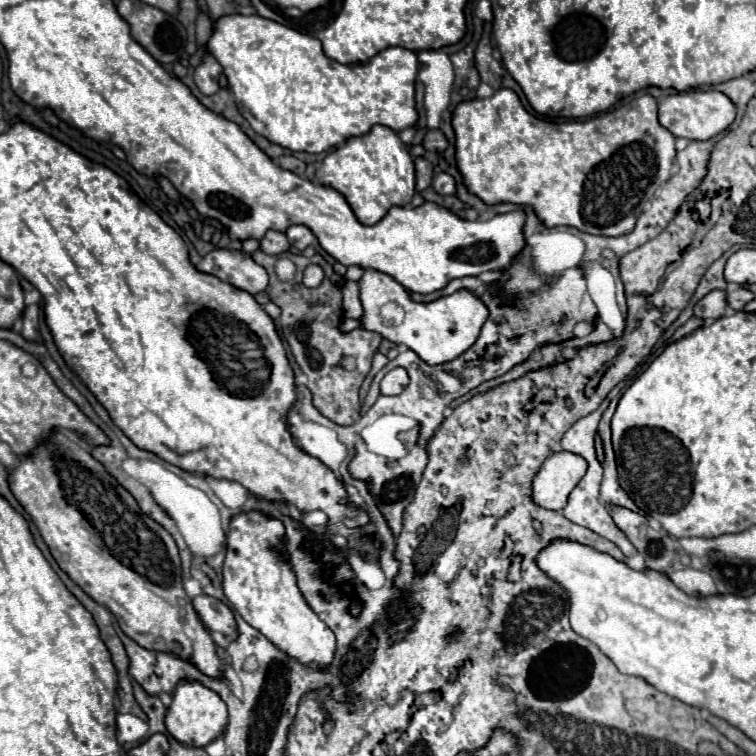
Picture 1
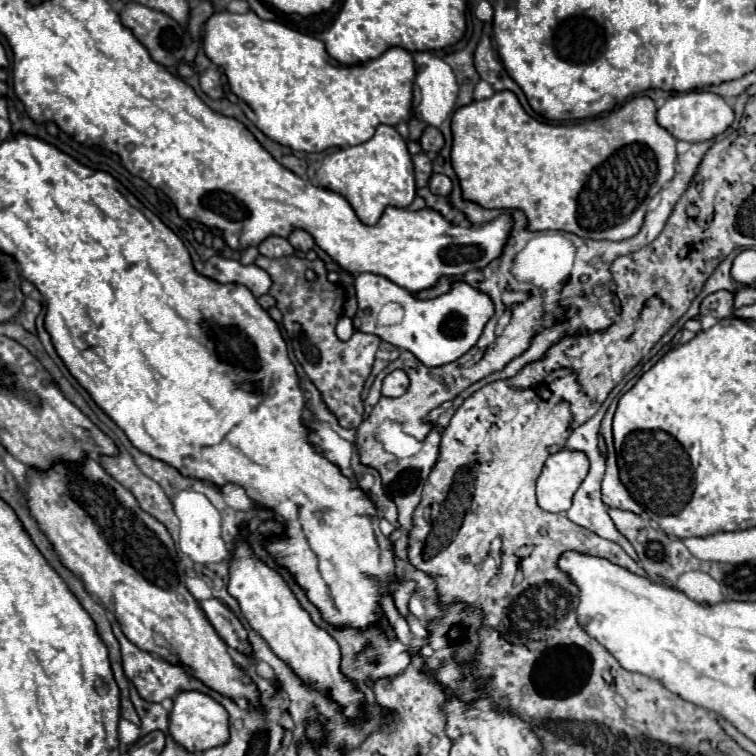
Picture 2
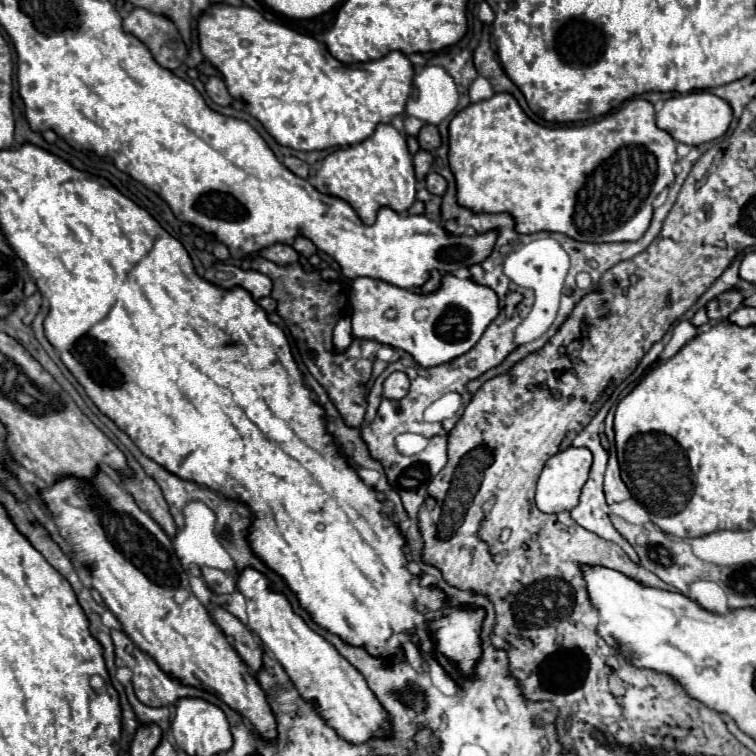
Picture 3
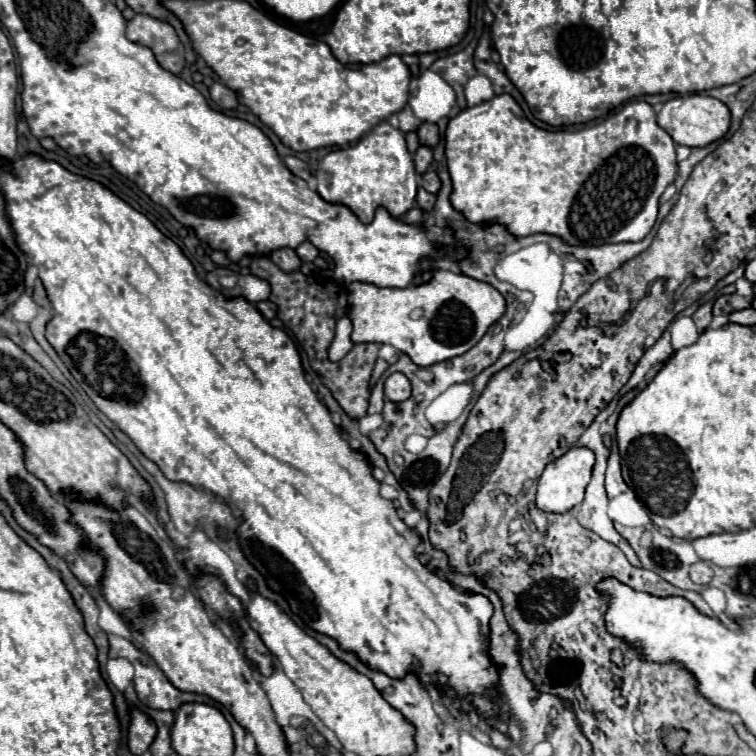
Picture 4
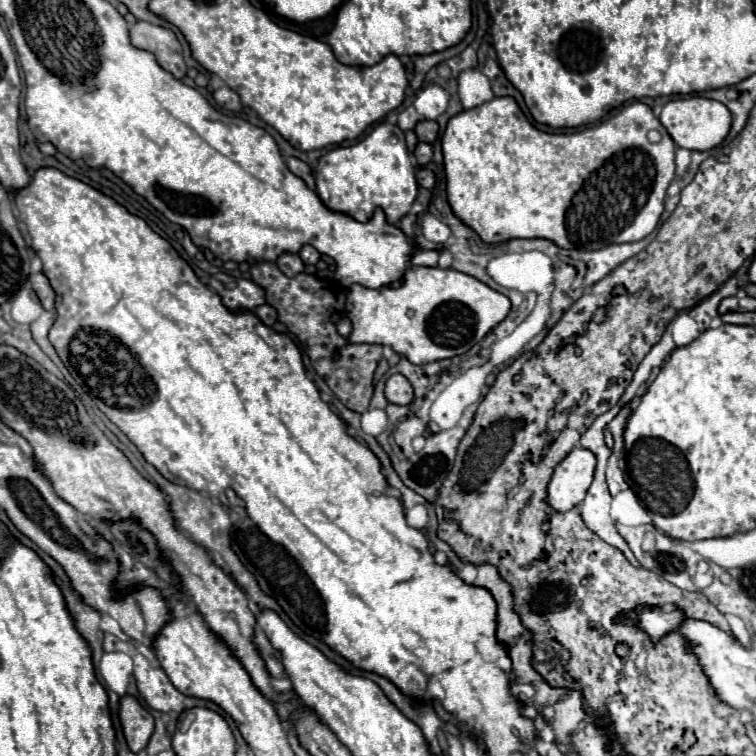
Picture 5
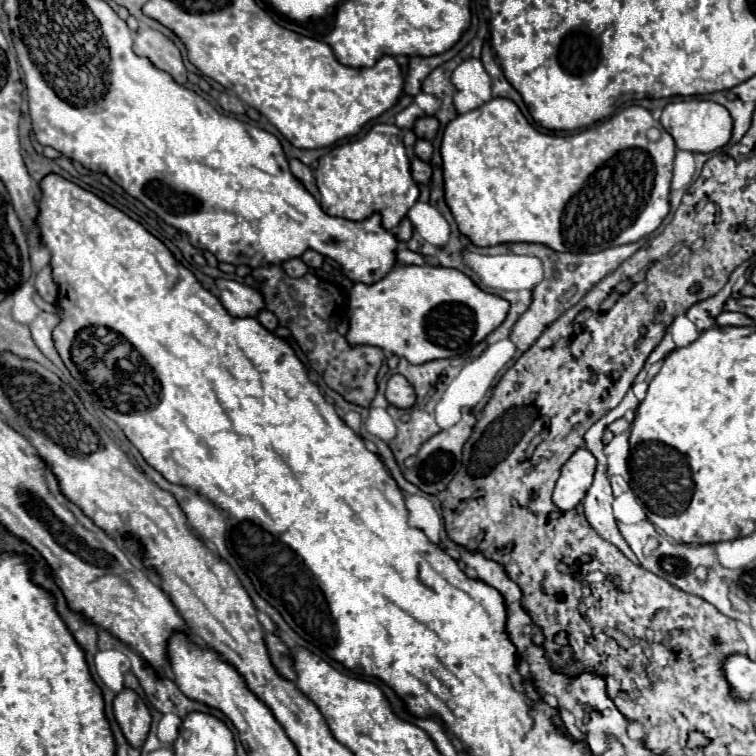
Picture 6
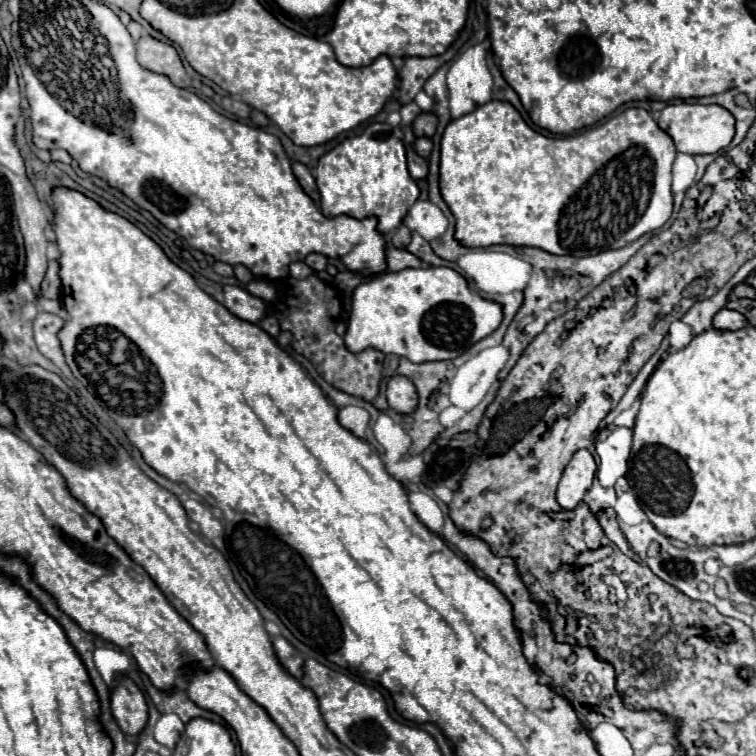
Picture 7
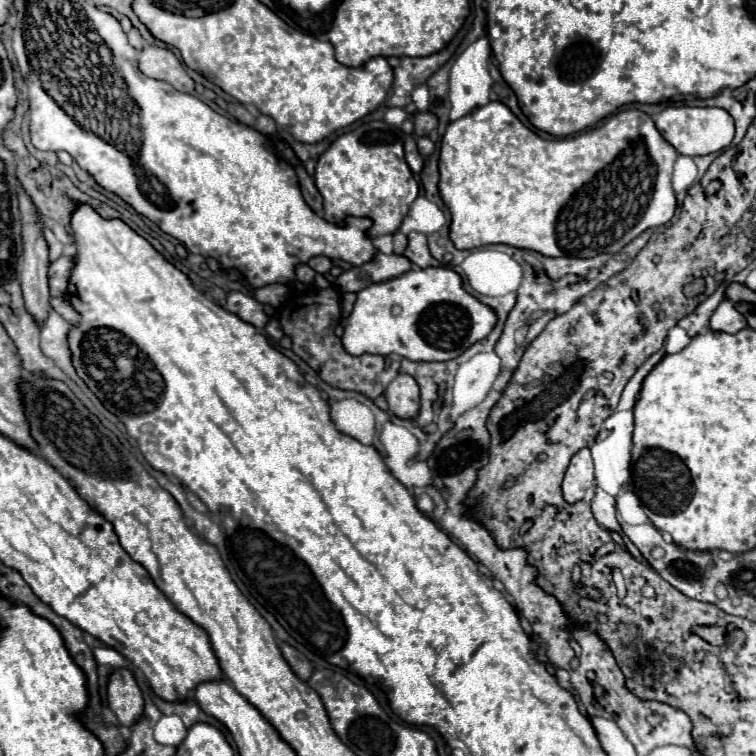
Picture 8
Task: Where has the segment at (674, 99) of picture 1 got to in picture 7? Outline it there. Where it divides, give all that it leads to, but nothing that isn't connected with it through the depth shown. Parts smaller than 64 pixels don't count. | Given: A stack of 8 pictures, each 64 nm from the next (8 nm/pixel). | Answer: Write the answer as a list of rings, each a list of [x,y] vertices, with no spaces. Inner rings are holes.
[[[668,104],[658,118],[658,126],[672,136],[678,152],[686,152],[692,156],[716,154],[726,148],[734,138],[732,114],[726,108],[720,108],[718,104]]]

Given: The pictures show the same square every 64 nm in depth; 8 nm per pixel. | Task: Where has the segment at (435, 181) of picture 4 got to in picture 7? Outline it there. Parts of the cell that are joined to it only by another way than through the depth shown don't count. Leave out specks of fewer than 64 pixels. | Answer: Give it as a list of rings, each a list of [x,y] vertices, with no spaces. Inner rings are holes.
[[[408,152],[408,170],[412,172],[414,180],[424,180],[428,176],[428,162],[416,152]]]

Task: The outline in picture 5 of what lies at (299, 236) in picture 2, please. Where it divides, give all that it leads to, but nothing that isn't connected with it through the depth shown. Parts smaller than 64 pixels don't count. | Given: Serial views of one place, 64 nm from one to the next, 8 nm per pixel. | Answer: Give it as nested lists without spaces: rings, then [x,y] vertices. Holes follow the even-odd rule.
[[[306,244],[306,246],[302,246],[302,250],[298,252],[298,256],[302,258],[304,264],[316,264],[318,258],[320,258],[320,252],[316,248],[312,248],[310,244]]]

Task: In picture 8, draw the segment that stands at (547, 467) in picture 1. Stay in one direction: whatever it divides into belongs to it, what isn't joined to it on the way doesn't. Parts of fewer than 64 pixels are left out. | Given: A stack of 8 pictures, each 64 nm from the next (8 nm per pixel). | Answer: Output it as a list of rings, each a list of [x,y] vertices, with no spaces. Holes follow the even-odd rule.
[[[588,448],[576,452],[568,464],[564,482],[562,482],[562,498],[568,504],[580,502],[586,496],[586,490],[594,484],[594,462]]]

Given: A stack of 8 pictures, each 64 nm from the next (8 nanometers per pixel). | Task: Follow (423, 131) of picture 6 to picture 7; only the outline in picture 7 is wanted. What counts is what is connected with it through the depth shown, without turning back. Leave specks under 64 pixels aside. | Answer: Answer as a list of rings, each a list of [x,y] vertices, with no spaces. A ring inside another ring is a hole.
[[[422,112],[422,114],[414,120],[412,128],[414,128],[414,134],[416,134],[416,136],[432,138],[434,132],[436,132],[436,124],[438,124],[438,118],[436,118],[432,112]]]

